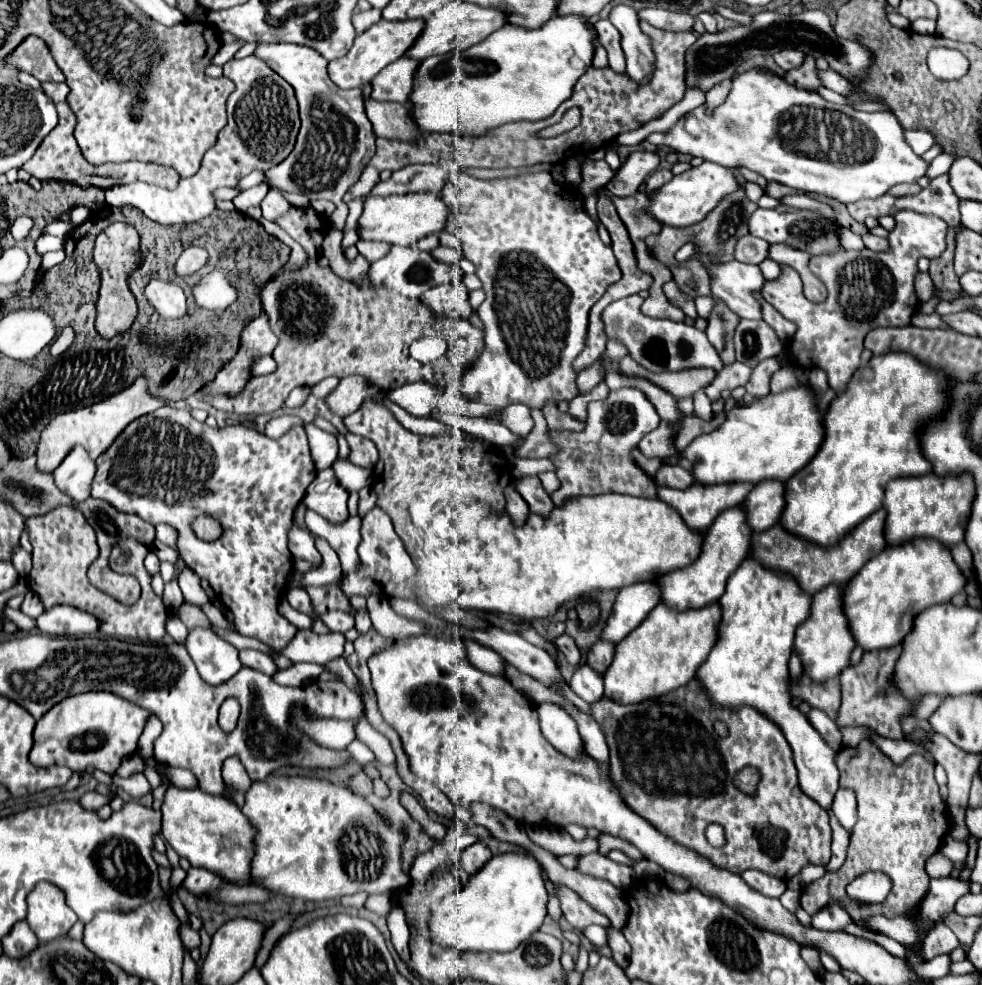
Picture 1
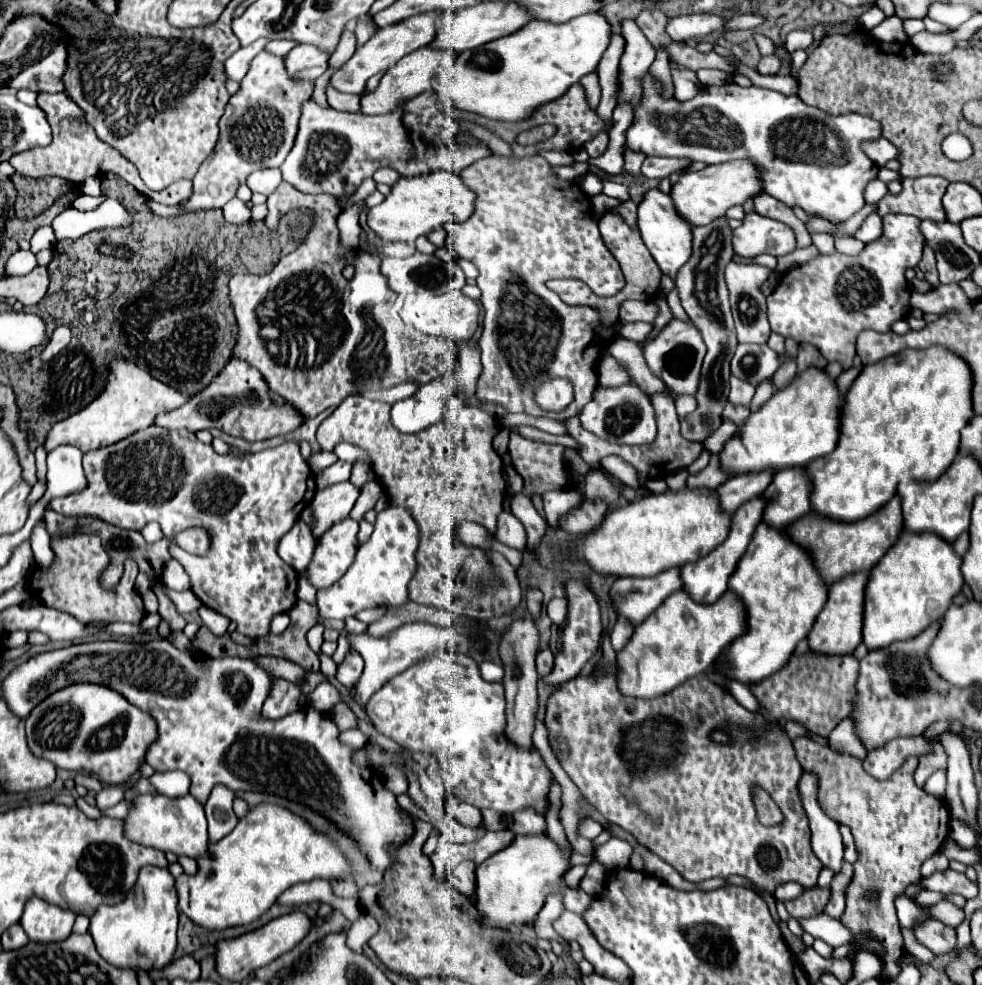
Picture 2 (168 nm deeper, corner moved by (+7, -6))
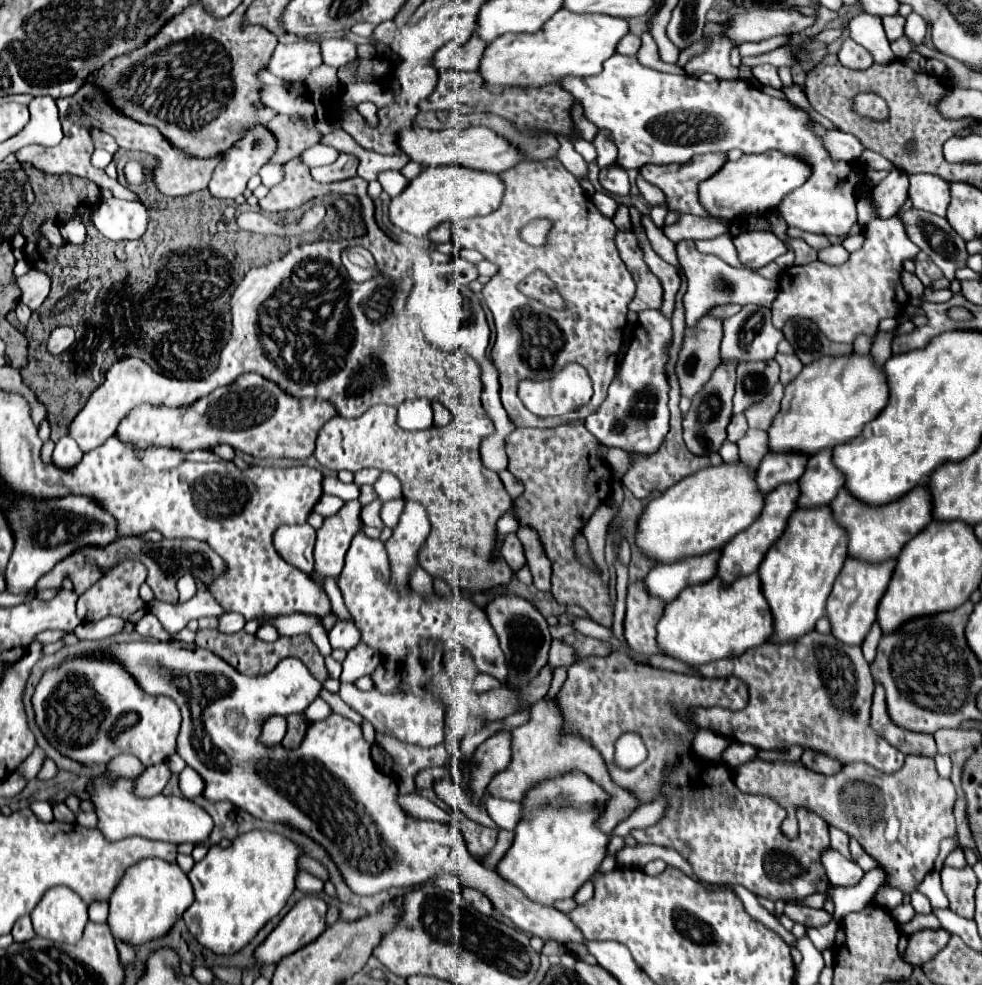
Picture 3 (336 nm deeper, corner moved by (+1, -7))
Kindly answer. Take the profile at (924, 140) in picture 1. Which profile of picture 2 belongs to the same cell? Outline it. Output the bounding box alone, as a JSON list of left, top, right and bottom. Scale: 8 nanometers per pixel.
[865,138,899,166]

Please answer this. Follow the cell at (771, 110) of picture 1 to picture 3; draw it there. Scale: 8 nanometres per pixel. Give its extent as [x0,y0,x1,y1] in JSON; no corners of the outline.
[557,53,863,235]

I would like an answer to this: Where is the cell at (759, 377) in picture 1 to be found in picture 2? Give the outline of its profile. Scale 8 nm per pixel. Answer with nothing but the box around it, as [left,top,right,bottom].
[723,406,751,426]

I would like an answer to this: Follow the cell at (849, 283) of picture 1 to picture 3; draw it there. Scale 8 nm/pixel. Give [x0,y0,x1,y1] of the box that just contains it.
[771,217,919,343]

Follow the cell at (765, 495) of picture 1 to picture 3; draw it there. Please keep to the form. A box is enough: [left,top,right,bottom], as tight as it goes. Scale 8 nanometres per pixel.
[799,451,843,507]

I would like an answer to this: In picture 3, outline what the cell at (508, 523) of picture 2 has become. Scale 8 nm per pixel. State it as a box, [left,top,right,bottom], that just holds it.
[501,533,525,573]

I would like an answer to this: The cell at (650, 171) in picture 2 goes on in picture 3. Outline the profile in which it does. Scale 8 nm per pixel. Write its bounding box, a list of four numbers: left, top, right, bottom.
[641,155,727,217]

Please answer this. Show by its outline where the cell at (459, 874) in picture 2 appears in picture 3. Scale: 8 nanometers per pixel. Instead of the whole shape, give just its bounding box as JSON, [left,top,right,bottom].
[463,887,495,915]

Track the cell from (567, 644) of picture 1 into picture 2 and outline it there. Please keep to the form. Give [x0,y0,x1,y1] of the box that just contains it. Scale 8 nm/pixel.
[537,648,553,676]

